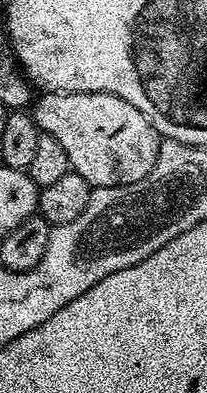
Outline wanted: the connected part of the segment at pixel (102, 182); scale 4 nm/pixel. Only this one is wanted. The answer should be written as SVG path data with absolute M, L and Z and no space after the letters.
M101 91L44 93L35 100L30 114L43 134L54 137L54 141L60 142L62 149L66 149L69 168L81 175L93 188L125 187L134 181L142 181L142 177L154 169L162 136L141 111L134 109L130 101L122 101L122 97Z

